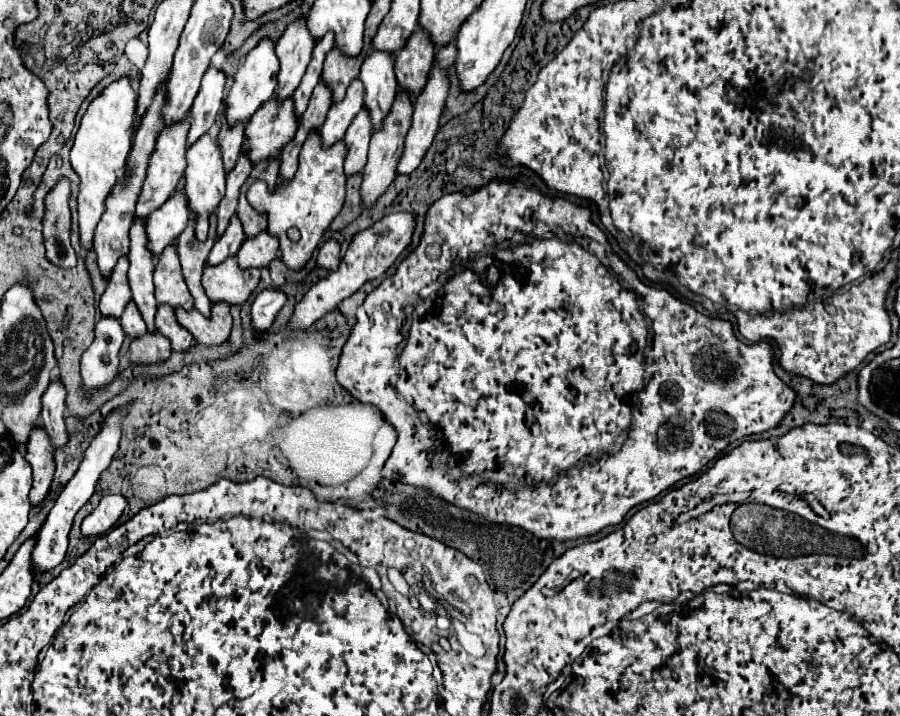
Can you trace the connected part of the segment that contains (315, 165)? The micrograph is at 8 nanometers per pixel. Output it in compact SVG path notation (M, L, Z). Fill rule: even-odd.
M313 130L305 140L301 154L299 154L299 168L291 180L279 180L275 190L269 190L265 182L255 182L249 192L247 200L259 212L267 212L269 226L267 230L279 236L281 242L281 258L291 270L299 270L311 258L313 250L317 248L321 236L329 228L331 220L341 212L347 194L347 176L343 172L345 162L345 142L339 140L333 146L323 146L319 130ZM289 228L297 228L301 238L291 242L287 236Z

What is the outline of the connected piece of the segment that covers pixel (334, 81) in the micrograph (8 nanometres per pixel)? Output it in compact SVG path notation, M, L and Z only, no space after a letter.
M333 48L327 54L325 66L323 66L323 82L327 82L333 90L333 102L343 100L345 90L351 84L351 80L359 76L359 68L365 60L365 54L369 52L361 50L359 56L347 56L339 48Z

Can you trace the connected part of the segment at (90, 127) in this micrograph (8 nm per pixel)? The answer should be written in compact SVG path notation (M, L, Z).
M129 74L121 76L119 80L111 82L87 108L85 116L81 118L81 126L75 134L75 142L71 148L71 166L81 178L79 190L79 234L83 250L93 246L93 230L105 210L105 196L109 188L121 176L121 168L125 168L125 160L133 146L135 134L135 118L137 118L137 82Z

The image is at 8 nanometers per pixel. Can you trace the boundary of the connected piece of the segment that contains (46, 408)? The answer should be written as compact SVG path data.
M61 378L51 380L49 388L45 390L41 402L43 402L43 428L47 430L53 446L63 446L67 440L67 430L65 430L65 398L67 398L67 390L61 382Z

